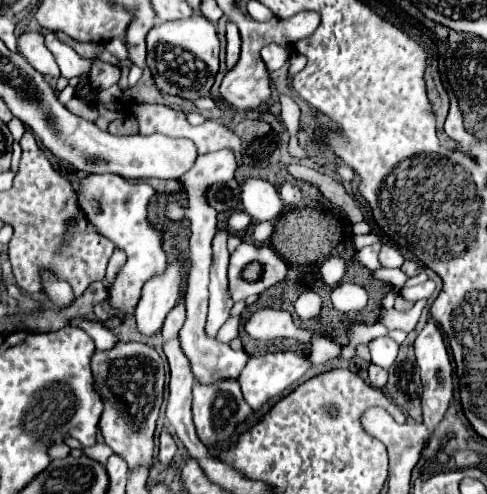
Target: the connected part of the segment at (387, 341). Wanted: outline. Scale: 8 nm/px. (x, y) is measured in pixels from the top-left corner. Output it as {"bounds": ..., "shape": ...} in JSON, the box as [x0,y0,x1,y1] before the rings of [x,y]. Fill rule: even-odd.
{"bounds":[368,336,398,370],"shape":[[[388,336],[372,340],[368,344],[368,348],[370,348],[370,354],[372,354],[372,364],[382,366],[386,370],[392,366],[392,362],[396,360],[396,354],[398,354],[398,344]]]}

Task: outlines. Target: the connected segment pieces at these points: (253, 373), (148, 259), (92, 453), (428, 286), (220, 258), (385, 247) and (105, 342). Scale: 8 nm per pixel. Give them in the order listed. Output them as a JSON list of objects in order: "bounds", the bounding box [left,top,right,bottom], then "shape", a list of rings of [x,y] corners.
[{"bounds":[238,351,310,410],"shape":[[[291,351],[272,352],[258,358],[252,356],[238,380],[244,400],[250,408],[260,410],[268,400],[280,396],[288,386],[298,382],[310,366],[306,356]]]},{"bounds":[72,176,166,314],"shape":[[[90,176],[86,180],[72,182],[72,190],[78,198],[80,210],[84,212],[86,220],[94,224],[96,232],[126,252],[126,262],[118,270],[114,284],[108,288],[108,304],[120,312],[134,314],[142,286],[166,270],[162,234],[150,226],[146,210],[148,200],[154,196],[154,188],[145,182],[132,184],[120,176]]]},{"bounds":[84,444,112,466],"shape":[[[94,444],[94,446],[88,446],[88,448],[84,450],[84,454],[104,466],[106,460],[112,456],[112,450],[108,450],[108,446],[104,446],[104,444]]]},{"bounds":[400,280,434,302],"shape":[[[432,280],[424,282],[424,284],[420,284],[420,286],[414,286],[414,288],[406,288],[406,286],[404,286],[404,288],[400,290],[402,298],[404,298],[404,300],[410,300],[410,302],[418,302],[418,300],[430,298],[432,292],[434,292],[434,282],[432,282]]]},{"bounds":[206,230,234,336],"shape":[[[218,230],[212,240],[214,254],[212,254],[212,266],[210,266],[210,312],[208,312],[208,322],[206,322],[208,336],[218,334],[222,324],[228,320],[230,308],[234,304],[228,294],[228,278],[226,278],[226,270],[228,270],[226,240],[228,240],[228,236],[230,234],[226,230]]]},{"bounds":[378,244,404,268],"shape":[[[382,244],[380,248],[380,254],[378,254],[378,260],[382,266],[386,268],[400,268],[402,262],[404,262],[404,256],[390,244]]]},{"bounds":[72,320,120,350],"shape":[[[74,320],[72,326],[82,328],[84,332],[88,332],[90,338],[96,342],[96,350],[110,350],[110,348],[114,348],[114,346],[120,342],[120,340],[118,340],[110,330],[106,330],[102,324],[88,322],[88,320]]]}]

